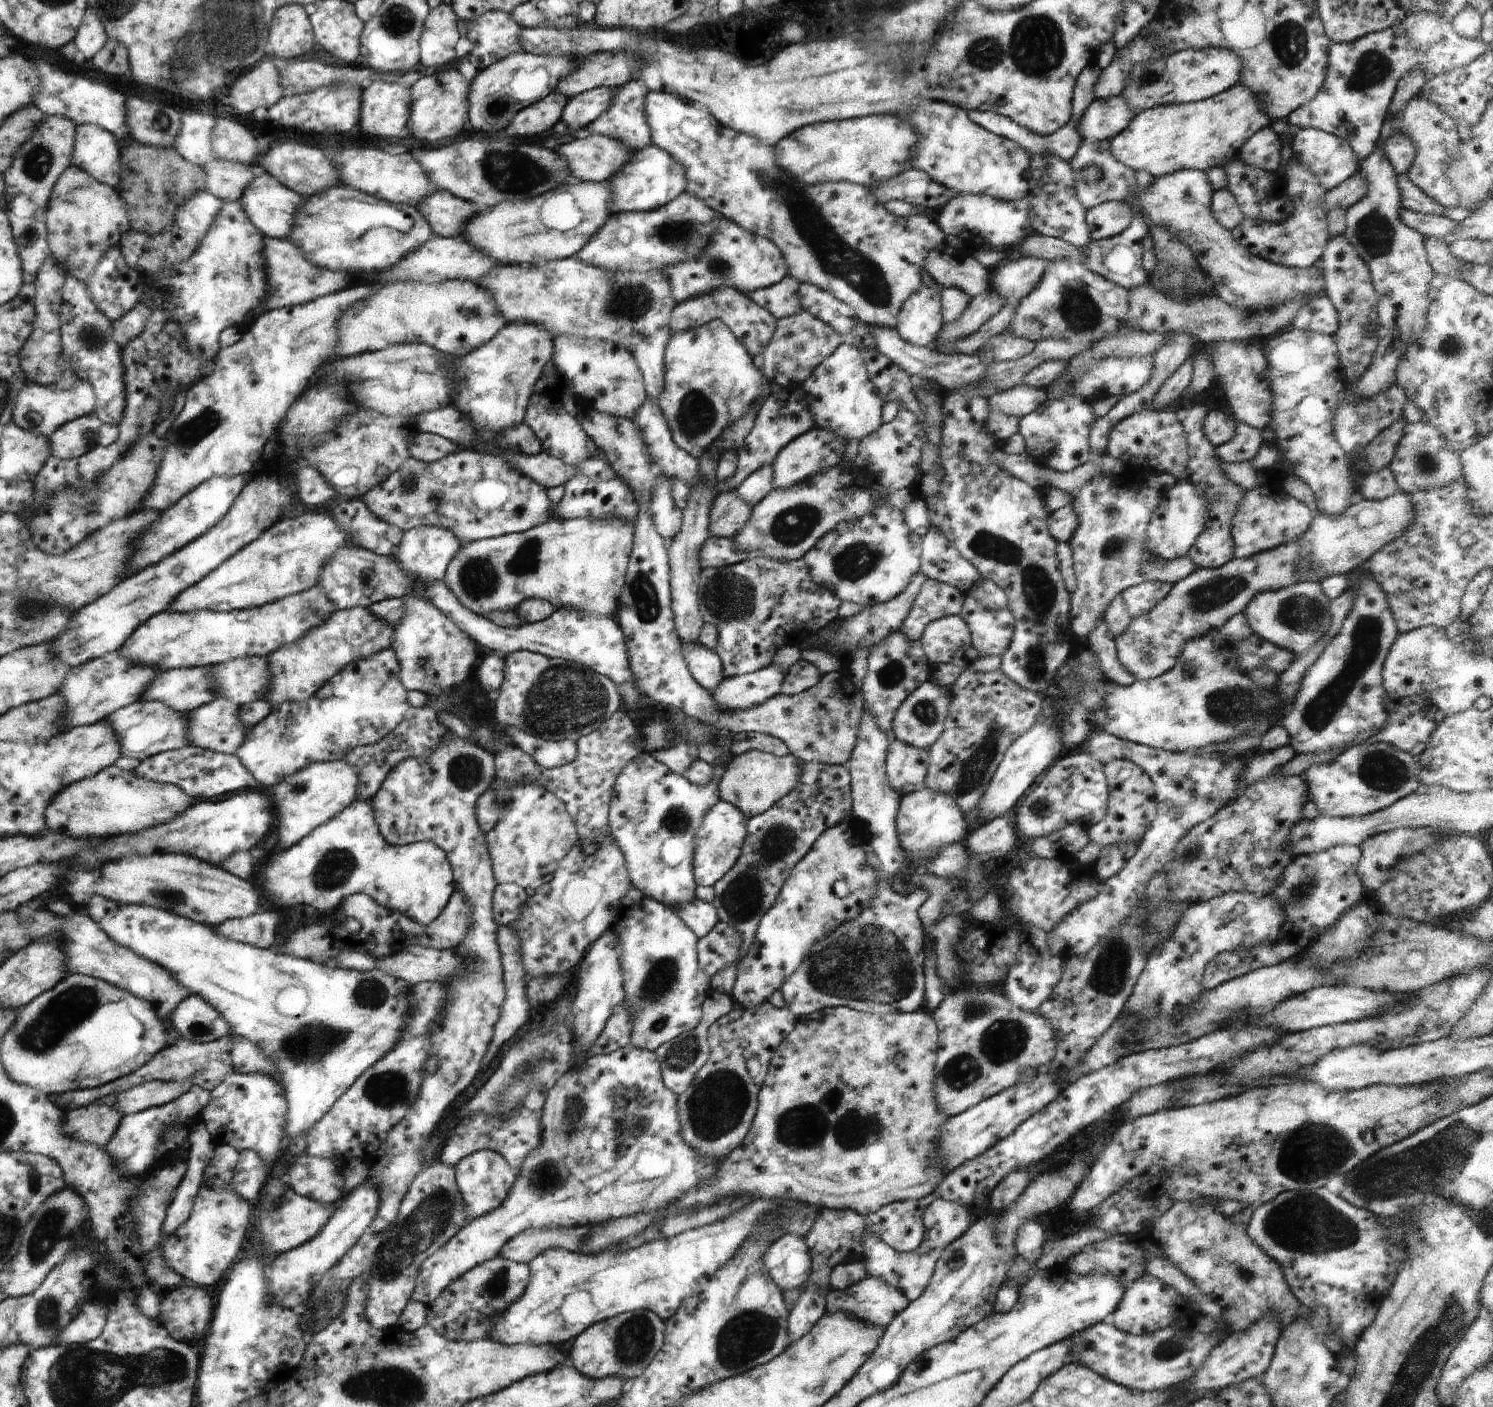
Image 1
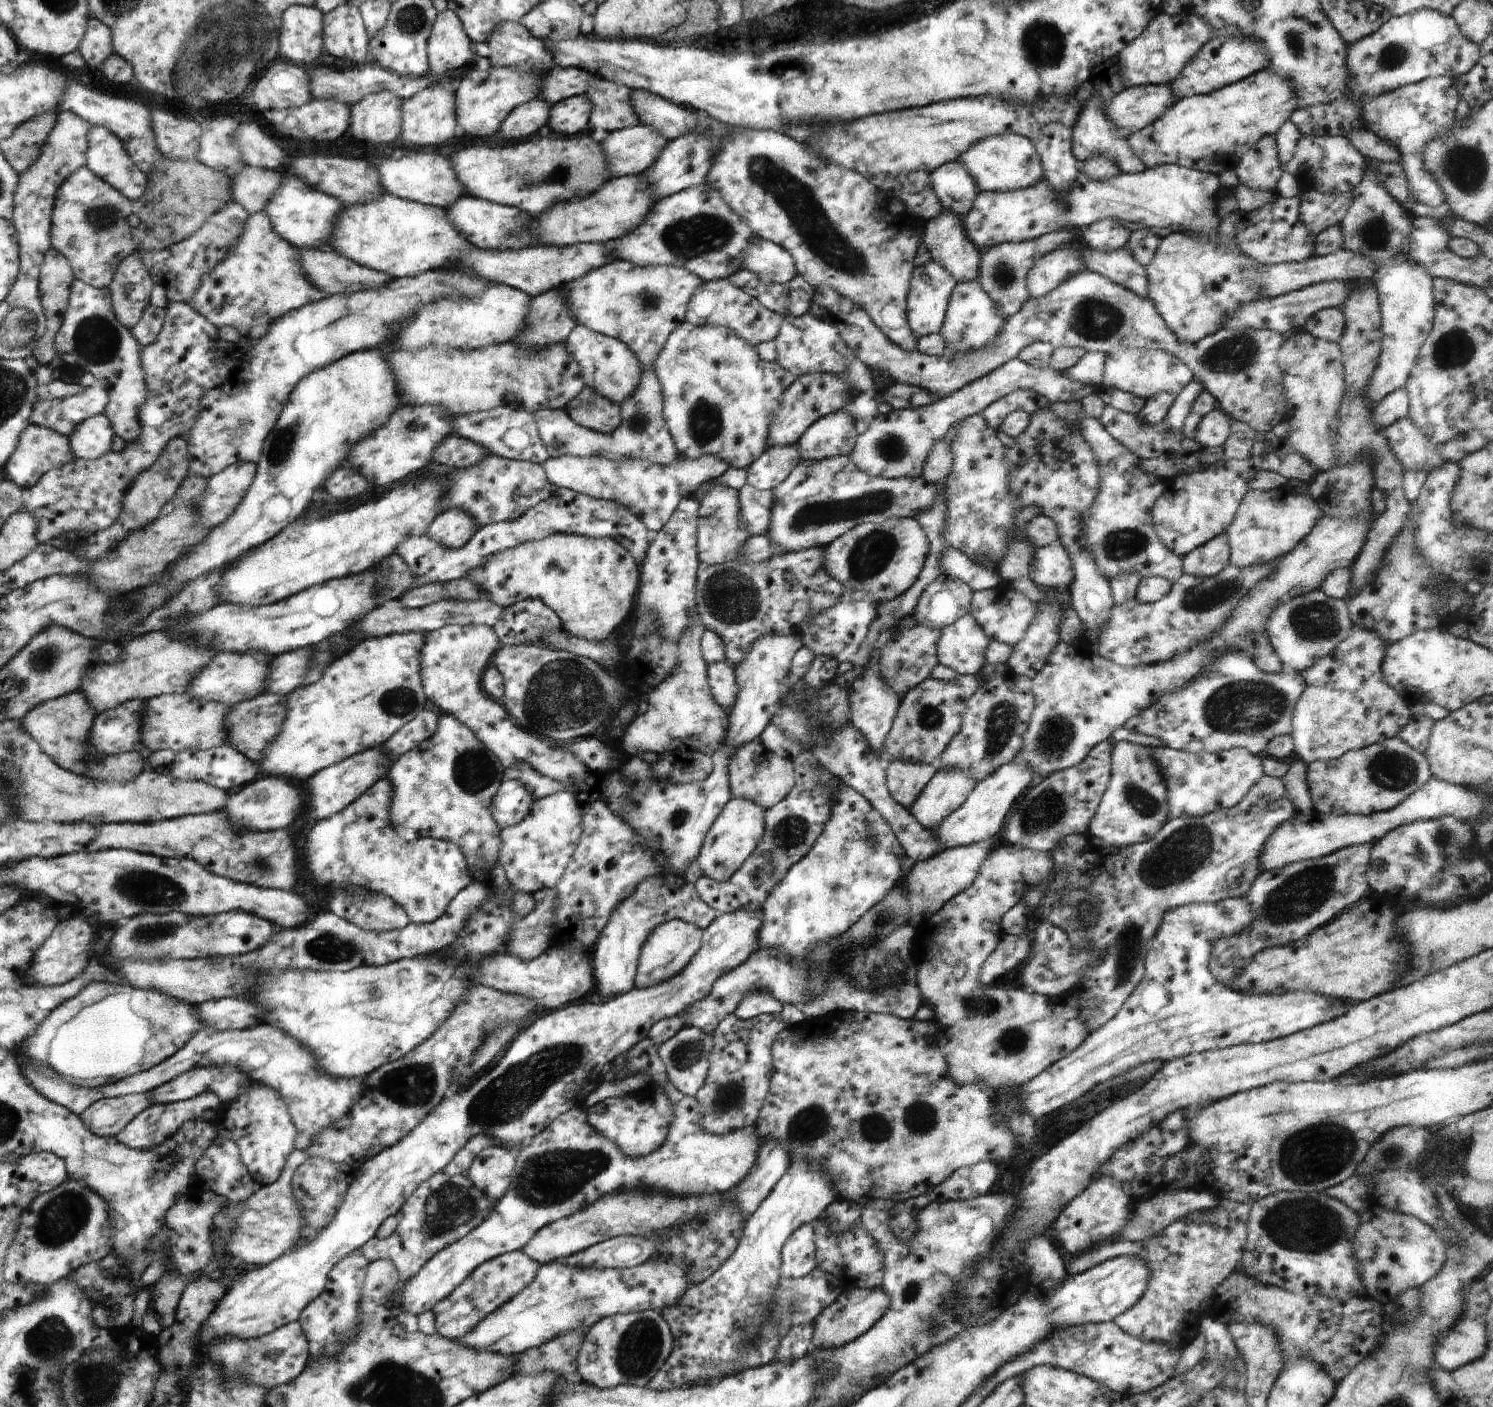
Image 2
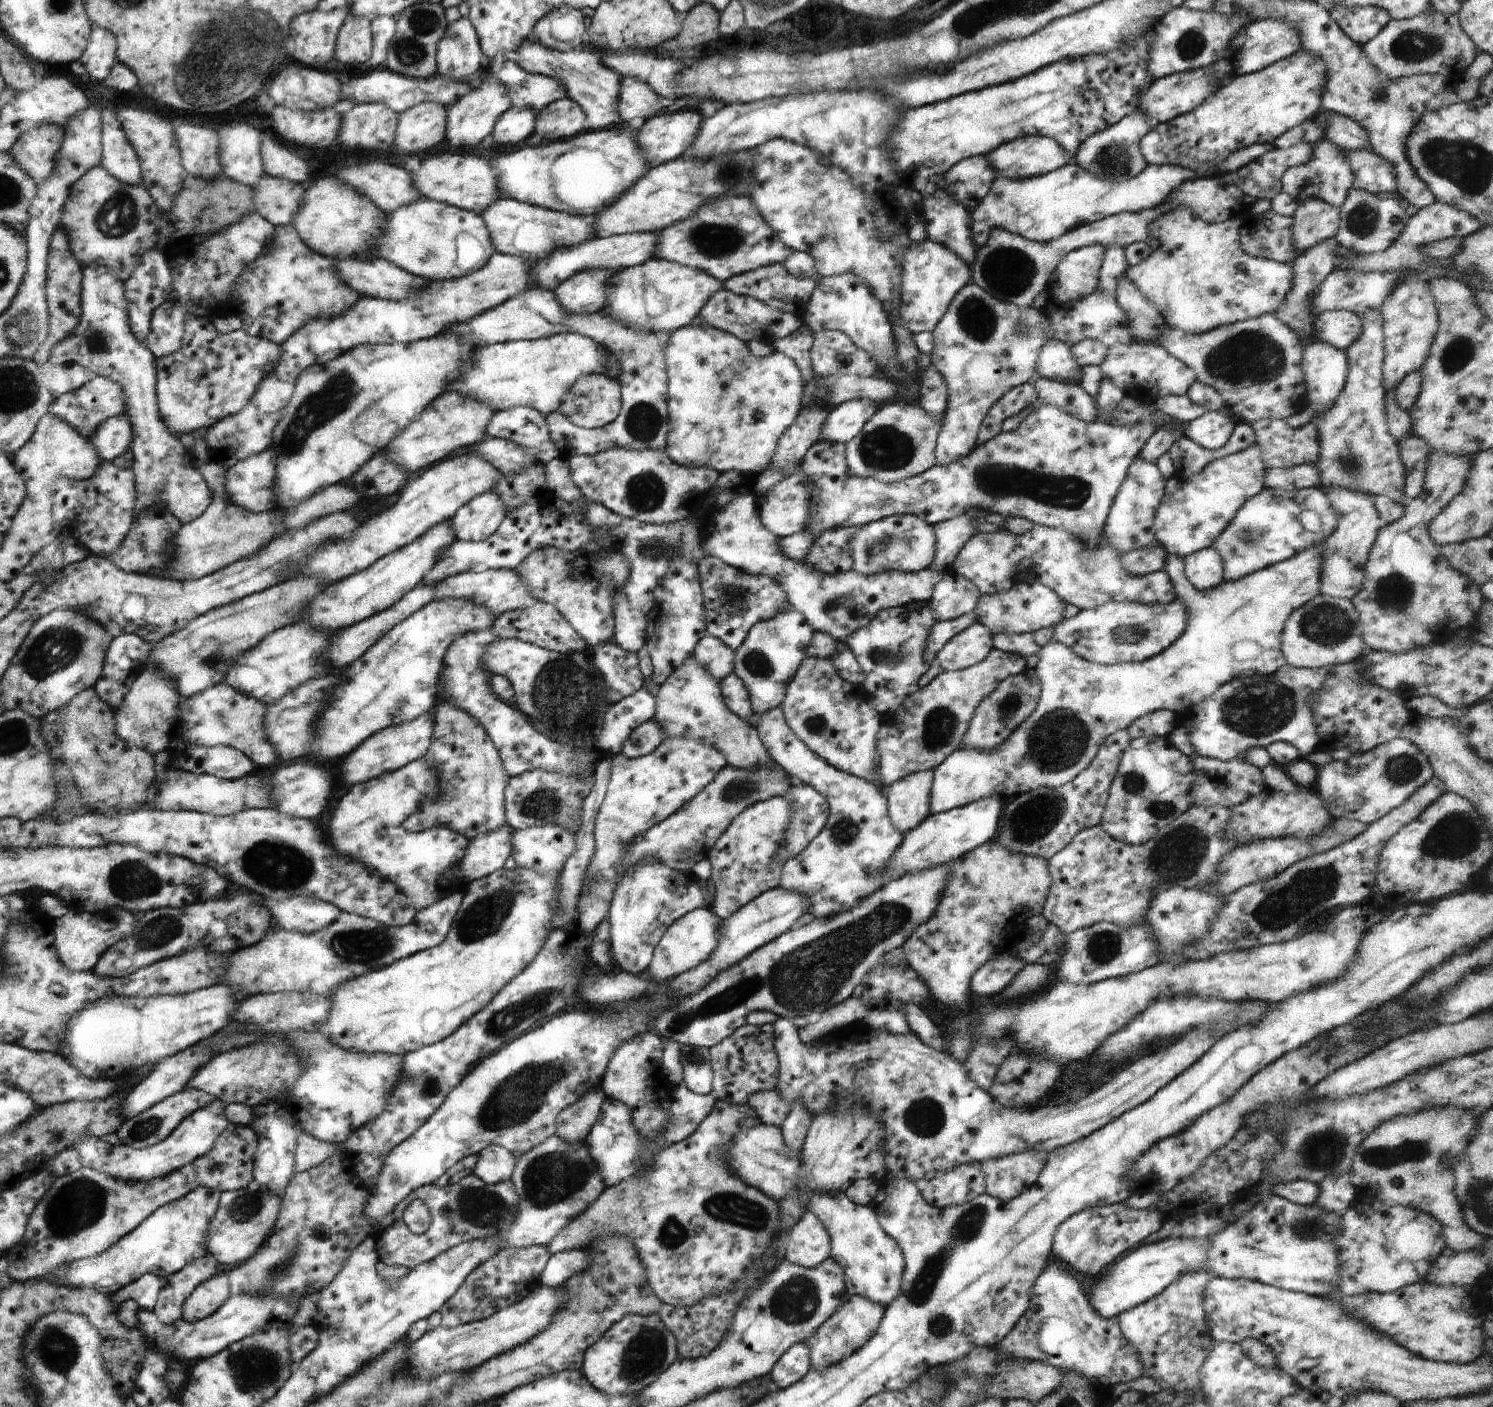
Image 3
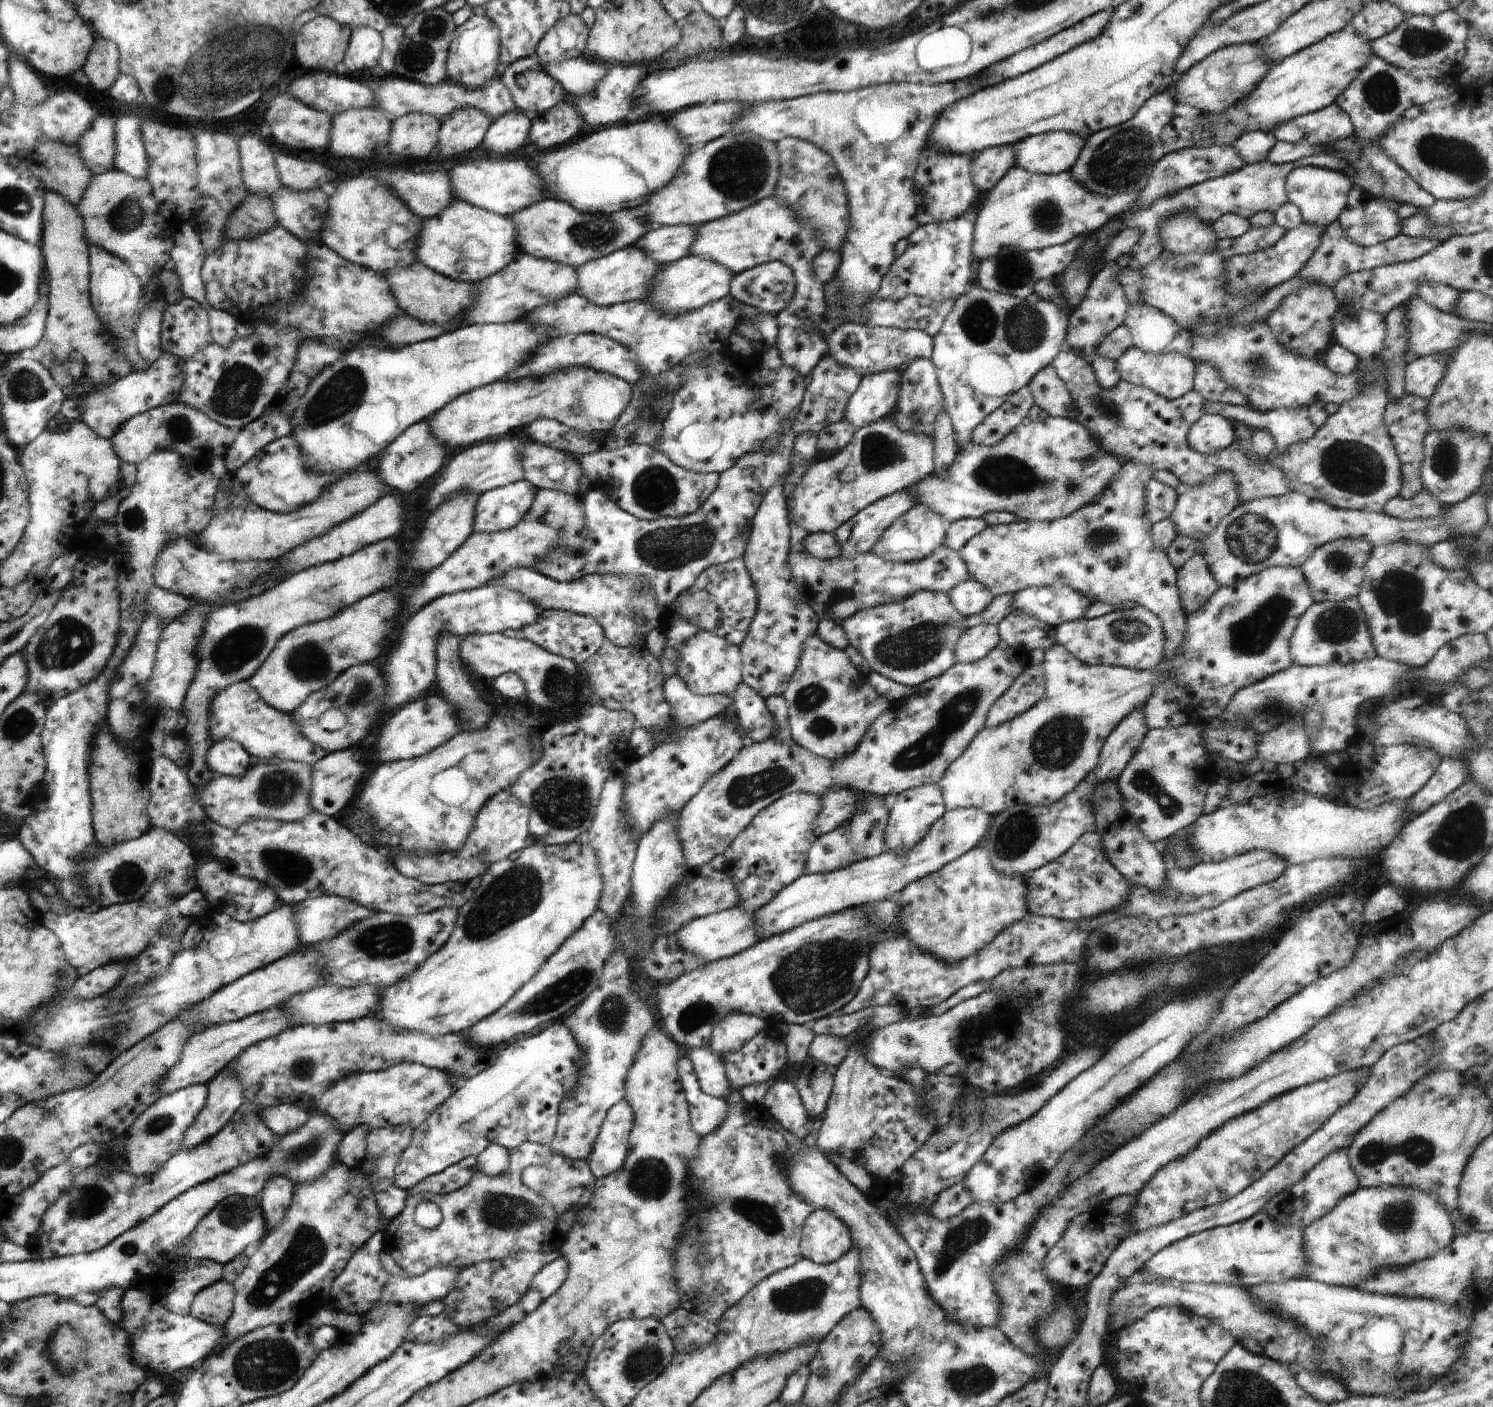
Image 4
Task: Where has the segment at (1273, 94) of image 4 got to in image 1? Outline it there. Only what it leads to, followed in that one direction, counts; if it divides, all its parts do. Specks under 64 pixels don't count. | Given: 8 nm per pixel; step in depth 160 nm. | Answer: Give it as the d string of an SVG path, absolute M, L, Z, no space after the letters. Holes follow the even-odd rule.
M1238 83L1209 99L1191 103L1160 105L1144 109L1133 116L1130 124L1110 140L1113 155L1134 172L1146 171L1154 178L1182 170L1196 169L1206 172L1212 167L1223 167L1239 156L1242 145L1260 129L1271 126L1271 118L1265 111L1265 100L1250 87Z

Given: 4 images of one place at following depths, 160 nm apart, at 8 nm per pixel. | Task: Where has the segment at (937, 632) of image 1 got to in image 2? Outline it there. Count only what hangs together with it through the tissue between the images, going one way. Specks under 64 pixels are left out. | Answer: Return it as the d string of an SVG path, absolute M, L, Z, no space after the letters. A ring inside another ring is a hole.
M966 614L941 629L937 659L959 675L978 674L986 664L985 652L990 641L972 615Z

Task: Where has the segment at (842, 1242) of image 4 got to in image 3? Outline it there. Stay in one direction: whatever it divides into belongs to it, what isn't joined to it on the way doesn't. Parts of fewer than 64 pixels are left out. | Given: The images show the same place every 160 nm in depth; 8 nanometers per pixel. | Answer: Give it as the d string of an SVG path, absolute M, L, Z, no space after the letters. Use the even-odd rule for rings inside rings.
M806 1211L785 1234L785 1260L814 1268L831 1257L831 1238L815 1214Z

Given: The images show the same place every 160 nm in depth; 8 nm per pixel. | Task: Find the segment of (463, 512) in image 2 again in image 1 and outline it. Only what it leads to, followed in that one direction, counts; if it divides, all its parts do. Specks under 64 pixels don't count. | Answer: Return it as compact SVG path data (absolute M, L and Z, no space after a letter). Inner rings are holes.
M417 526L407 530L400 541L396 554L392 556L400 568L418 577L425 583L436 583L444 579L450 562L459 554L463 543L447 528L435 526Z

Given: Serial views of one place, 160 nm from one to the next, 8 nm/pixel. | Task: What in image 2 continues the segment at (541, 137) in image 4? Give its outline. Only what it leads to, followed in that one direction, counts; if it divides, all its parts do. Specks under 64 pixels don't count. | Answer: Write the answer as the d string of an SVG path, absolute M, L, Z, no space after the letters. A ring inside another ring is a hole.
M586 94L559 101L552 108L548 128L561 138L582 133L586 124L589 124L588 116L591 116L593 108L594 104Z

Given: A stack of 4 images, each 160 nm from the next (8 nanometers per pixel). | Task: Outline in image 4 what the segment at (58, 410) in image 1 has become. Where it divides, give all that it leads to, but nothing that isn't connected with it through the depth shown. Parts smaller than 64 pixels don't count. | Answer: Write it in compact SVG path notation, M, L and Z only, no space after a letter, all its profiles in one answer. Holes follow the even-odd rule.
M164 351L162 356L144 372L128 374L124 380L115 380L112 386L108 386L108 402L102 396L102 392L92 392L86 396L84 402L80 402L81 418L98 436L106 440L111 439L123 424L134 415L142 414L156 407L174 403L179 392L183 390L185 374L182 374L183 360L174 356L171 352Z

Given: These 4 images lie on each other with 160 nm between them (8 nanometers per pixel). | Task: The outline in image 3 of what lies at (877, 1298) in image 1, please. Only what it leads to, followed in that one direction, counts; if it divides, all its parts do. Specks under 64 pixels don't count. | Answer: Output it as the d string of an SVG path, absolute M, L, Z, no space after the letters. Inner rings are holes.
M851 1295L850 1298L836 1311L829 1316L807 1340L810 1349L810 1364L815 1369L827 1369L829 1365L835 1365L844 1360L848 1355L856 1352L866 1341L869 1341L882 1317L885 1308L863 1296Z

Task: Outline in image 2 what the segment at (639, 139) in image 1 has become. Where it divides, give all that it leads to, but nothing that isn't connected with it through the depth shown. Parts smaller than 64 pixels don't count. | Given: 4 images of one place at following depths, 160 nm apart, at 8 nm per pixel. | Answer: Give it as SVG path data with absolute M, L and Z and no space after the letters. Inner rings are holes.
M602 77L594 79L586 92L594 104L590 130L600 128L611 133L641 124L632 104L632 94L633 89L627 85L619 85Z

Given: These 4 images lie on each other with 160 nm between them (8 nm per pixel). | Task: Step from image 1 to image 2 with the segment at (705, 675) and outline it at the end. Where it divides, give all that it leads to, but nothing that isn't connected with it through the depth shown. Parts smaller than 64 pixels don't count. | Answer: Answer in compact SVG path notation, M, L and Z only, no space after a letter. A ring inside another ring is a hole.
M727 662L708 665L707 675L714 700L727 712L735 706L739 696L739 685L735 669Z

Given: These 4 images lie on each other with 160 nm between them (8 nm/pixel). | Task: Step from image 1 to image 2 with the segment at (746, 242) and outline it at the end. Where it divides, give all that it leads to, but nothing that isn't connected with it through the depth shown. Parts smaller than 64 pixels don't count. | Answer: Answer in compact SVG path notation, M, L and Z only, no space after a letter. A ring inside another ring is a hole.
M755 238L741 264L736 265L736 271L740 269L748 269L761 279L782 284L798 275L795 260L785 248L760 238Z

